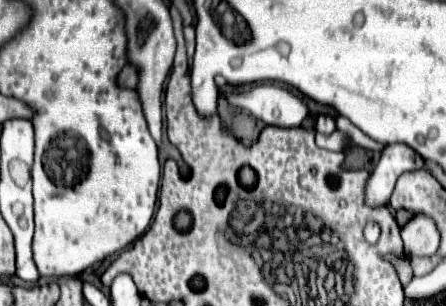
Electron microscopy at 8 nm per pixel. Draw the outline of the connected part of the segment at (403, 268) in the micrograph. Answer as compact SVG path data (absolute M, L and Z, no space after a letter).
M392 253L392 255L388 257L388 261L394 263L394 269L396 269L396 273L398 273L398 279L400 279L400 283L406 287L406 285L412 281L412 277L414 277L410 257L406 257L406 255L394 255L394 253Z

